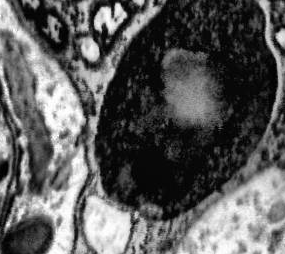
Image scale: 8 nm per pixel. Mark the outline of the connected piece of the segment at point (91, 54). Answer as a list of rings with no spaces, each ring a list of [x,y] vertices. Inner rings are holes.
[[[80,35],[76,37],[76,49],[78,49],[78,55],[88,63],[88,65],[98,65],[100,59],[102,59],[102,49],[100,49],[100,43],[94,39],[94,37],[86,37],[86,35]]]

